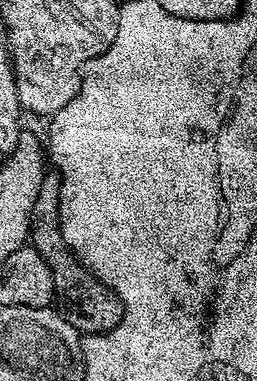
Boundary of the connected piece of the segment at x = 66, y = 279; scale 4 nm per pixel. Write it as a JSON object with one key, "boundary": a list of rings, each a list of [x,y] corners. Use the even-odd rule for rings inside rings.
{"boundary":[[[51,169],[44,174],[41,181],[41,193],[37,193],[37,201],[33,201],[29,243],[43,258],[45,265],[49,265],[49,273],[53,277],[55,290],[54,302],[63,319],[69,321],[69,325],[73,325],[76,331],[84,336],[103,337],[107,332],[113,331],[123,319],[123,306],[119,298],[83,264],[81,259],[74,255],[69,245],[65,245],[59,216],[62,184],[63,178],[58,171]]]}

